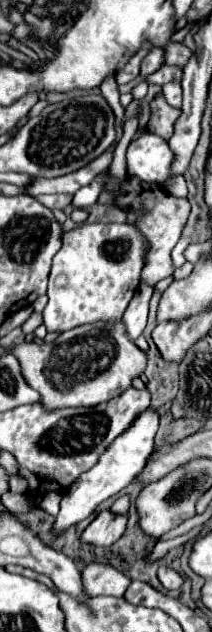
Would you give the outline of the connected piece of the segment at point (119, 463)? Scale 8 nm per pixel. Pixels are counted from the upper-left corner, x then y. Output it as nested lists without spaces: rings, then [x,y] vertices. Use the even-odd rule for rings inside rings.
[[[151,408],[147,412],[143,412],[127,432],[123,432],[107,450],[105,454],[99,458],[99,462],[85,474],[81,474],[63,494],[61,500],[61,510],[53,522],[53,532],[55,536],[61,536],[67,528],[75,526],[77,522],[85,520],[87,516],[91,516],[91,512],[107,498],[115,496],[117,492],[121,492],[145,466],[147,458],[153,452],[153,438],[159,430],[159,414],[153,412]]]

